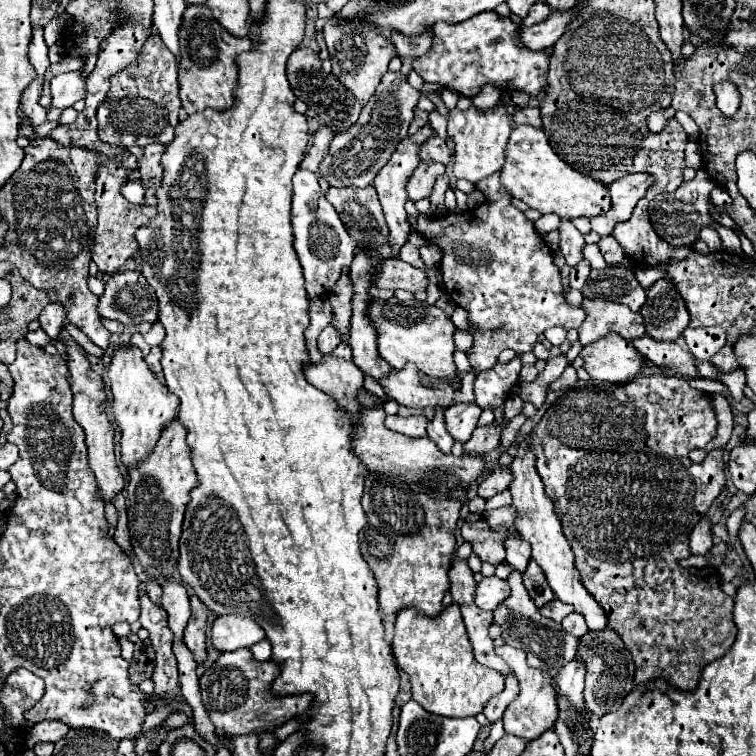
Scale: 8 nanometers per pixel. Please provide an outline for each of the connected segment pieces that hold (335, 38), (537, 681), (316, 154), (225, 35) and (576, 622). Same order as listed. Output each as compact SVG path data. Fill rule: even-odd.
M342 23L342 29L338 29L338 25L326 25L324 39L332 61L332 75L362 105L366 105L368 99L376 93L382 75L388 71L390 59L396 55L392 41L386 39L382 33L378 33L378 29L362 29L362 25L354 25L354 23Z
M502 645L502 647L496 649L496 653L508 663L512 673L520 681L518 697L504 711L504 729L506 729L506 733L512 733L512 735L522 737L526 741L532 741L534 737L540 737L546 729L554 729L556 719L558 719L558 701L556 701L556 693L554 693L556 689L552 685L550 675L540 671L540 669L528 667L526 653L522 653L520 649L514 649L510 645Z
M320 125L312 137L312 145L304 157L304 161L300 163L300 167L304 169L310 169L310 171L318 171L318 165L322 161L322 157L328 153L328 147L330 147L330 141L334 137L334 131L326 125Z
M188 5L180 29L182 61L180 61L180 99L188 115L202 109L226 111L234 105L234 89L238 87L236 57L252 49L252 39L232 37L218 21L214 21L208 5Z
M570 613L568 617L564 617L562 627L564 627L564 631L568 631L574 637L582 637L588 631L588 627L584 623L584 617L578 615L578 613Z

